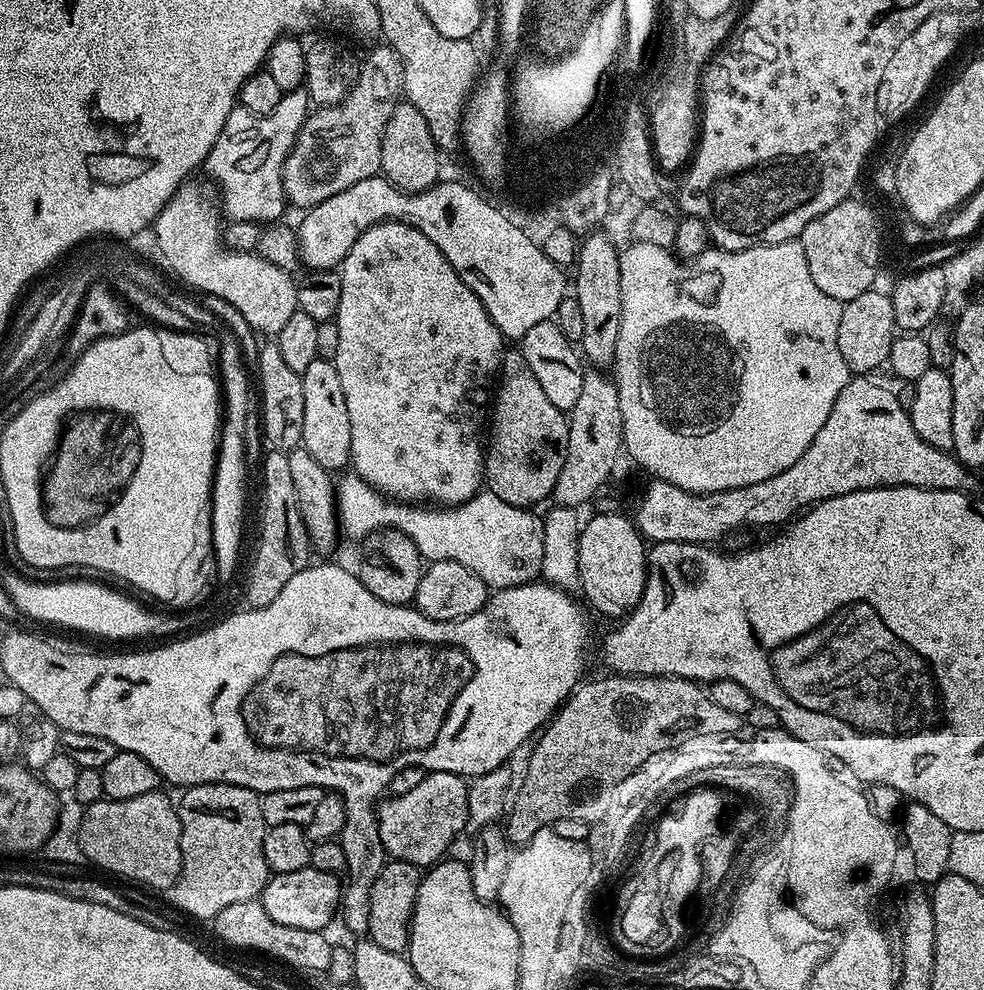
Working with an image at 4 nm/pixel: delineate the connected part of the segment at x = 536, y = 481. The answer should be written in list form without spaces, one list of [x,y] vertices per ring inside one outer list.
[[[518,350],[505,351],[502,357],[498,383],[494,388],[494,403],[490,408],[490,428],[491,424],[484,467],[487,489],[512,506],[535,507],[534,504],[551,495],[568,457],[568,417],[554,406],[554,402],[550,402],[550,398],[546,398],[538,378],[534,378],[534,370],[530,370],[526,358]]]

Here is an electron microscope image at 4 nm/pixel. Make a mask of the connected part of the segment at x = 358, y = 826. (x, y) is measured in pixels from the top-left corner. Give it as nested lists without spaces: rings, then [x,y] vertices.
[[[347,792],[344,802],[344,829],[339,834],[339,842],[346,854],[346,883],[342,888],[342,916],[344,924],[356,934],[367,933],[370,926],[370,890],[378,874],[382,874],[386,863],[386,853],[374,823],[374,800],[360,800],[360,792]]]

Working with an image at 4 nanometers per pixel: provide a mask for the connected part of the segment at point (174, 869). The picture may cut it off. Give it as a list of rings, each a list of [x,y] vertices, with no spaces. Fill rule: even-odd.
[[[157,790],[129,800],[103,798],[87,805],[80,824],[80,848],[85,858],[148,888],[171,889],[180,877],[182,866],[180,813],[174,800],[162,793]]]

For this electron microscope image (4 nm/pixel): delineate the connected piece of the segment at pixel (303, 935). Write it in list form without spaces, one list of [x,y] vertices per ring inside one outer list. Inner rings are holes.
[[[259,899],[246,902],[234,902],[234,906],[226,906],[214,917],[216,936],[225,940],[232,948],[245,948],[248,952],[261,952],[264,956],[273,956],[303,974],[306,970],[327,971],[330,966],[333,941],[324,937],[323,931],[302,930],[298,926],[282,926],[282,922],[274,922],[270,914],[260,905]]]

